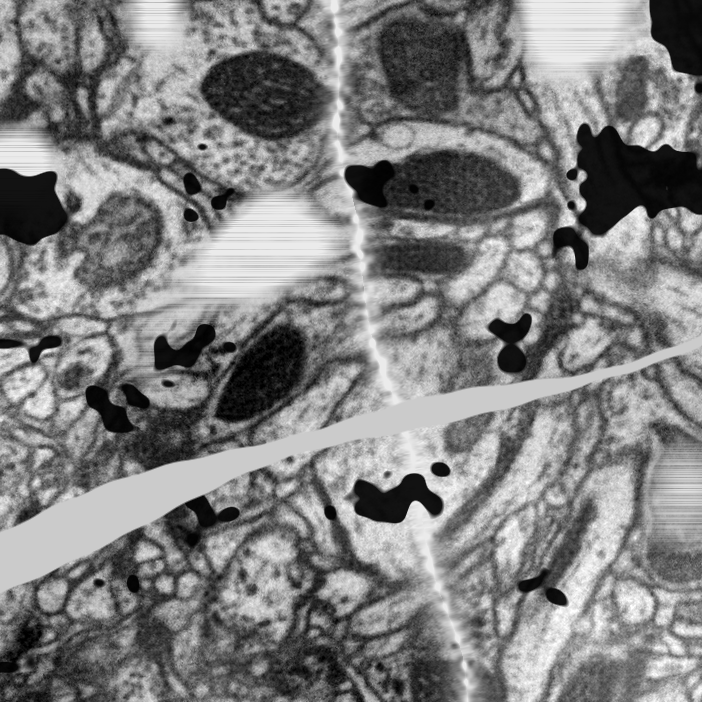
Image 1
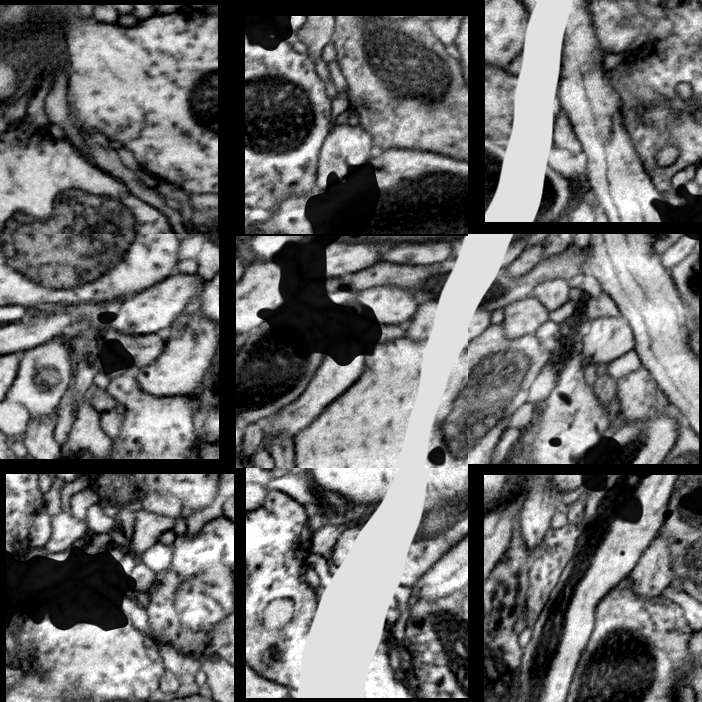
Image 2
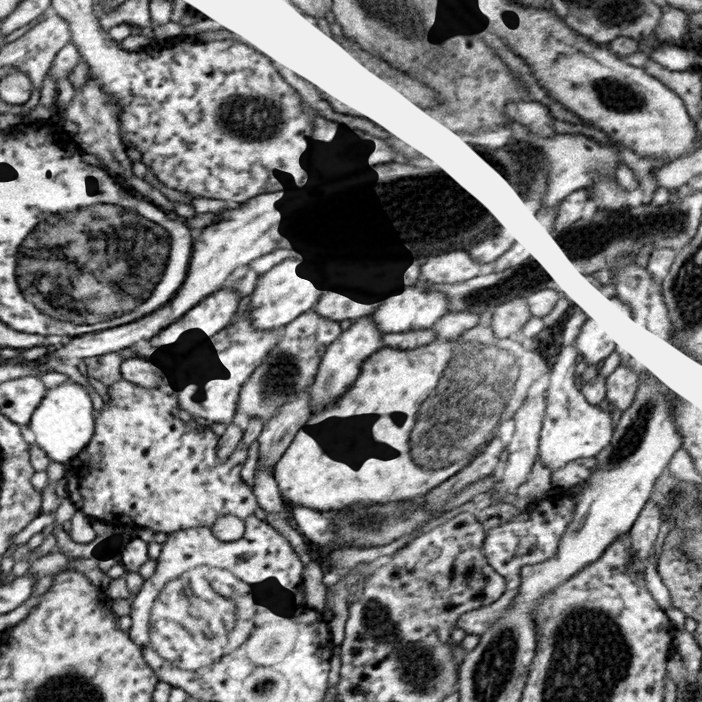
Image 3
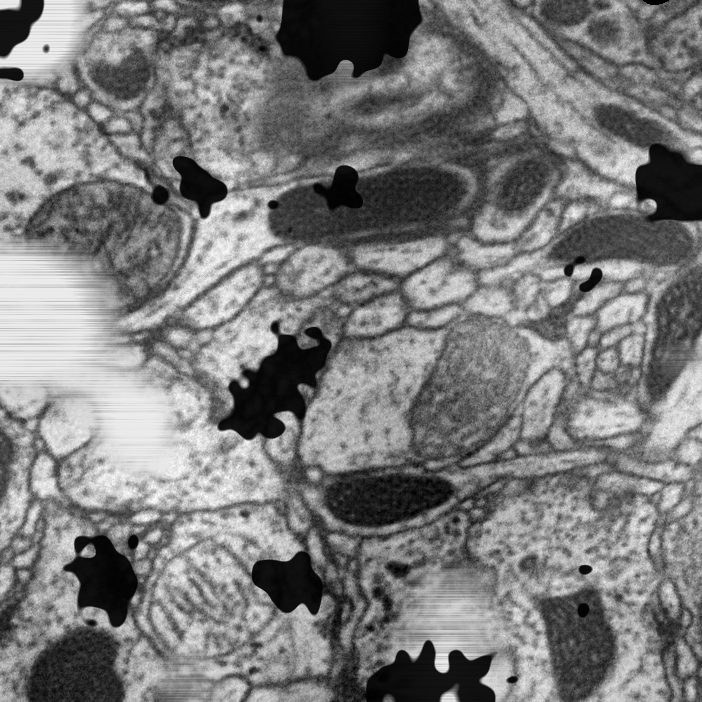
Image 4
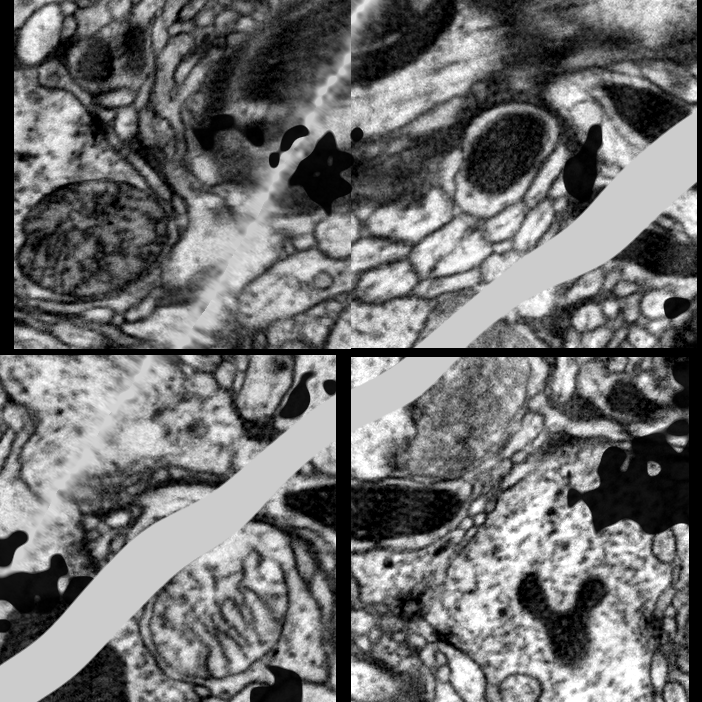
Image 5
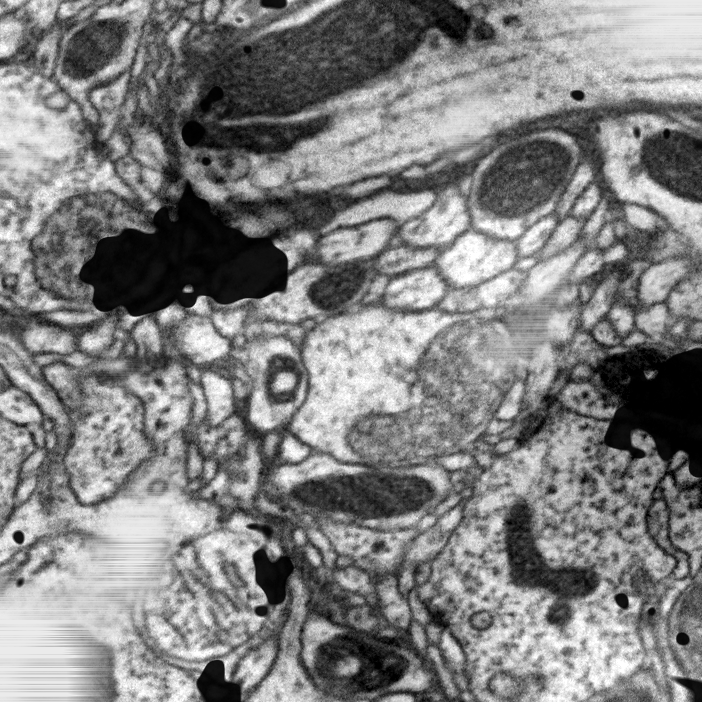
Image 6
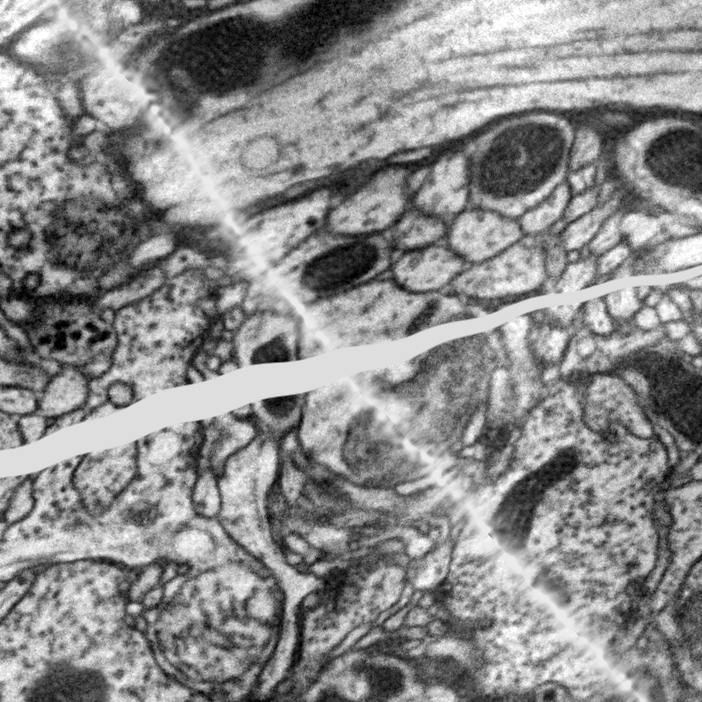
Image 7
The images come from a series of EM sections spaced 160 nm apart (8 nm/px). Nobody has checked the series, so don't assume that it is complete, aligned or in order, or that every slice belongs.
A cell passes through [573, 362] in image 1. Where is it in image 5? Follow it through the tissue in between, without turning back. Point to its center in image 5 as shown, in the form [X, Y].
[655, 304]

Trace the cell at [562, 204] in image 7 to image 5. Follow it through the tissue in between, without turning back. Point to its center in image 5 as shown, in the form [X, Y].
[504, 226]

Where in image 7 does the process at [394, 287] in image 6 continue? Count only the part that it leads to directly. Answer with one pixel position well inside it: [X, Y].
[418, 272]

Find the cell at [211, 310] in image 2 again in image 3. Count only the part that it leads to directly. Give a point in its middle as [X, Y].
[294, 286]

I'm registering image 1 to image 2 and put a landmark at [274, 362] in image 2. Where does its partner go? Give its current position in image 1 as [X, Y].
[281, 358]

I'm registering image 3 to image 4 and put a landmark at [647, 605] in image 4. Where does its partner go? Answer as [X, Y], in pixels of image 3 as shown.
[645, 608]

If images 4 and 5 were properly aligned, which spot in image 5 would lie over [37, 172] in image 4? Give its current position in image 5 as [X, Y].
[37, 169]

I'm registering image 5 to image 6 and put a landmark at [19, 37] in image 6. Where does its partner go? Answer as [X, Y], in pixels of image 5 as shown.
[24, 40]

